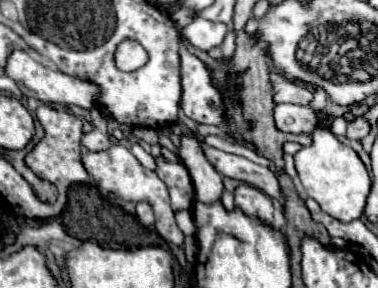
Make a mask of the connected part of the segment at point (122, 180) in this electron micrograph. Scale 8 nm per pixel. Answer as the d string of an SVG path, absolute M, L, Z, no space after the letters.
M114 145L106 151L98 151L98 153L86 153L82 157L82 163L86 167L86 171L92 175L92 179L96 181L98 189L104 191L104 193L114 193L116 197L122 197L122 199L128 199L128 201L146 201L152 205L154 209L154 215L156 215L156 231L170 243L182 247L184 243L184 233L178 229L176 221L174 221L174 211L172 211L172 205L170 205L170 197L168 197L168 189L166 185L162 183L162 179L150 171L150 169L144 169L142 163L130 153L130 149L122 147L122 145Z

